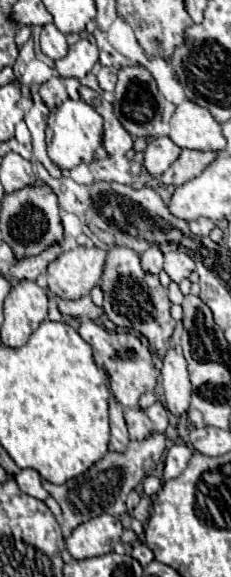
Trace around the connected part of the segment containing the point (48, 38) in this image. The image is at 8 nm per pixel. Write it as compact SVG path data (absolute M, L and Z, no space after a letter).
M54 24L42 26L42 32L40 32L40 48L52 60L58 60L58 58L66 56L66 52L68 52L66 38L64 38L64 34Z

